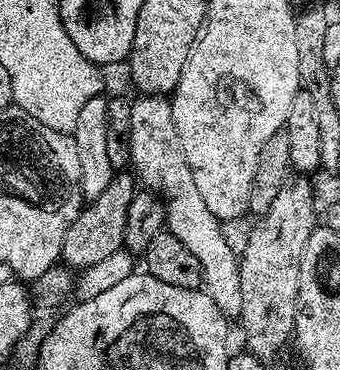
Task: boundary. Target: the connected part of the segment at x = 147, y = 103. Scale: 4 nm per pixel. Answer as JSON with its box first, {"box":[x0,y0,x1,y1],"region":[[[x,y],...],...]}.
{"box":[129,95,243,318],"region":[[[138,95],[131,103],[131,158],[129,163],[142,189],[163,198],[165,205],[165,228],[191,254],[201,267],[203,291],[209,295],[211,302],[227,318],[241,315],[243,294],[239,290],[241,262],[238,253],[233,252],[229,240],[225,237],[222,221],[211,214],[207,202],[195,187],[195,174],[187,166],[183,146],[179,146],[179,134],[175,130],[175,118],[171,115],[171,103],[165,96]]]}

